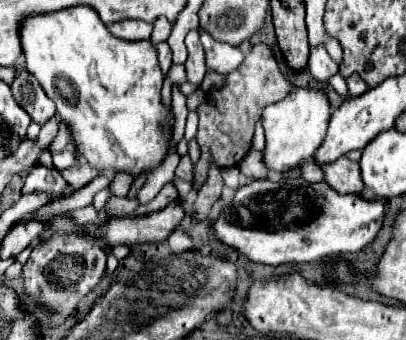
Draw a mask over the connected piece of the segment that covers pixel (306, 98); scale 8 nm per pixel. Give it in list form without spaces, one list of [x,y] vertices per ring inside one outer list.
[[[295,88],[287,94],[285,100],[269,104],[261,114],[261,124],[265,130],[265,150],[263,150],[265,168],[271,172],[289,172],[301,162],[309,160],[325,138],[329,116],[331,110],[323,90]]]

